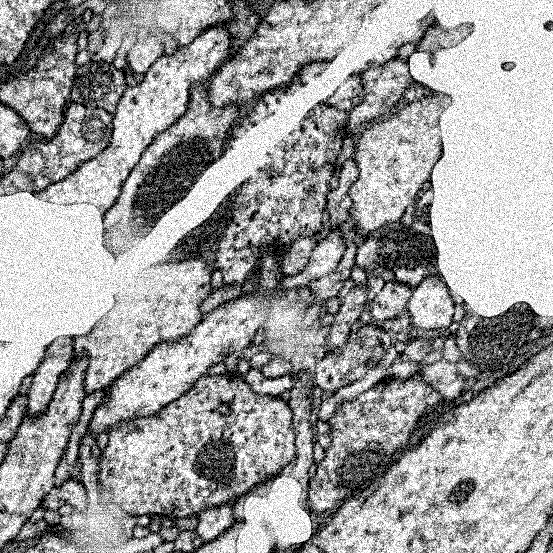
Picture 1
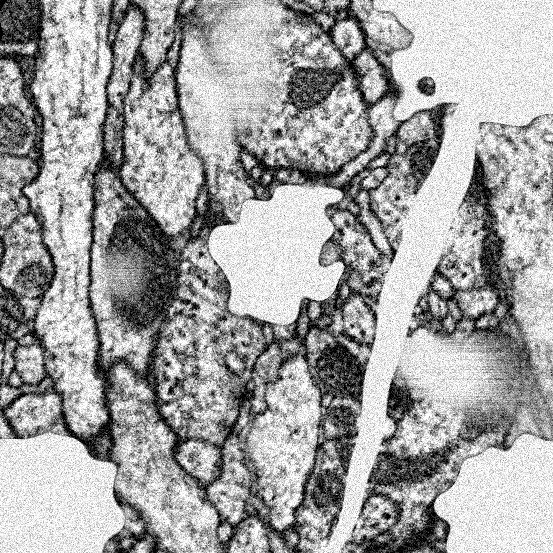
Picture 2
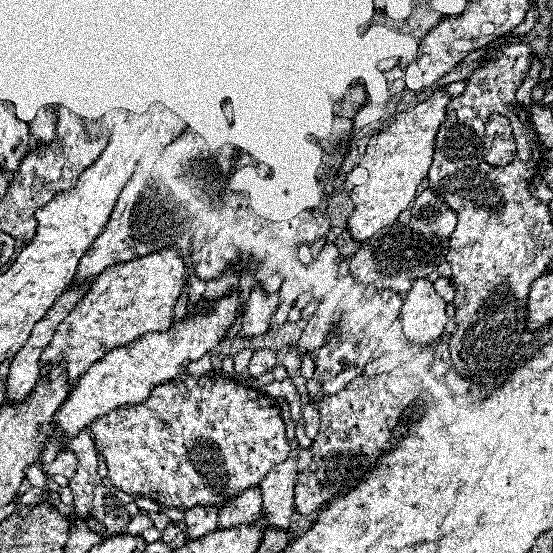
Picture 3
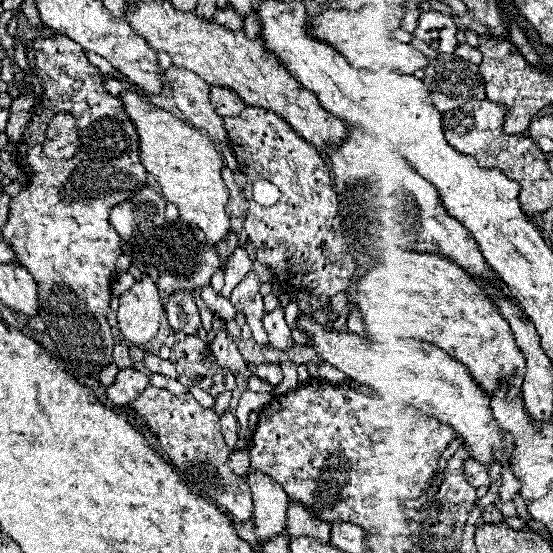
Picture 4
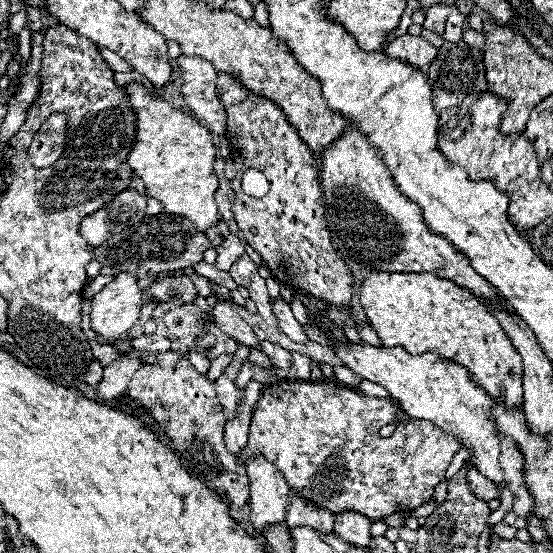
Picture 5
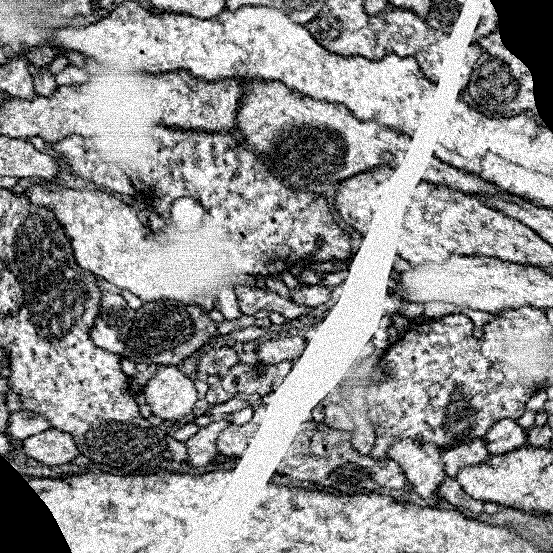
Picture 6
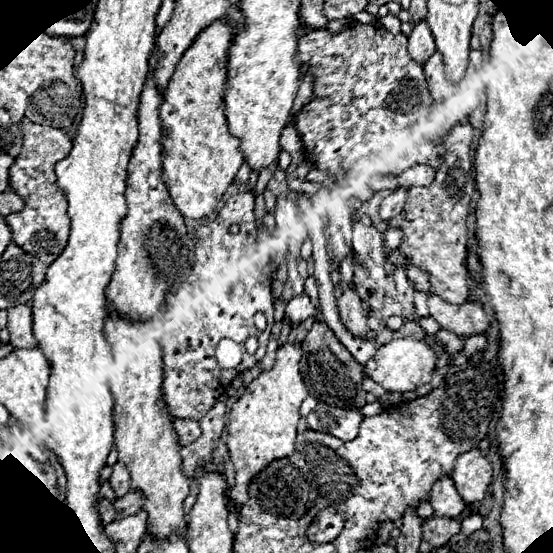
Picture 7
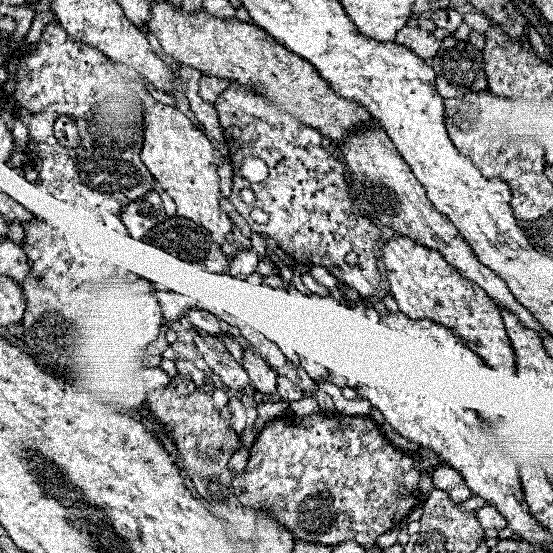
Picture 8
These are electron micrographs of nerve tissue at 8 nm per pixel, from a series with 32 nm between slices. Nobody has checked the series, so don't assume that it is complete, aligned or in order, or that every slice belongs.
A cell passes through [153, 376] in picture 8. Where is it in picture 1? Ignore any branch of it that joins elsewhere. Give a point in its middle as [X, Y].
[442, 376]

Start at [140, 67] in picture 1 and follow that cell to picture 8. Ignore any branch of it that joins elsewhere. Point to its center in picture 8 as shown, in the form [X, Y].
[423, 43]

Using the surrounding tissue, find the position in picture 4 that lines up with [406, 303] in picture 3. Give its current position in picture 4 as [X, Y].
[158, 303]

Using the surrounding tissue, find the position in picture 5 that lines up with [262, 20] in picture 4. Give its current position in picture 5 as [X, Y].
[274, 5]

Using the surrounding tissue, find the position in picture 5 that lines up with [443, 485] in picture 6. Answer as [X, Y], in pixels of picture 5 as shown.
[278, 532]

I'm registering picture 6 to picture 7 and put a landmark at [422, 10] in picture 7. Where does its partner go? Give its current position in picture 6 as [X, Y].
[539, 443]

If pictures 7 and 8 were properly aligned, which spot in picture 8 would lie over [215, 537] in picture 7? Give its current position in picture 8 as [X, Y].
[116, 42]

